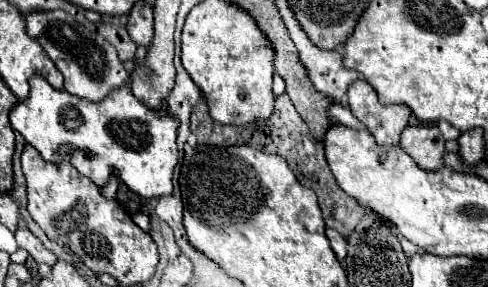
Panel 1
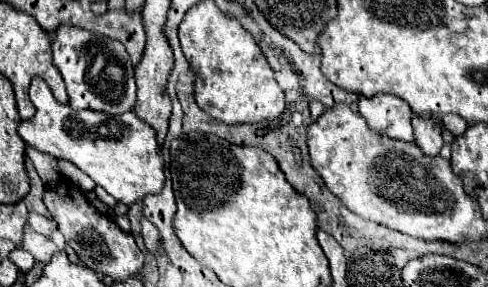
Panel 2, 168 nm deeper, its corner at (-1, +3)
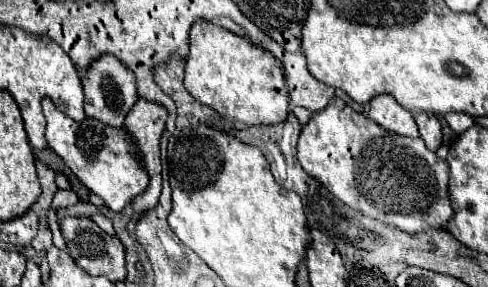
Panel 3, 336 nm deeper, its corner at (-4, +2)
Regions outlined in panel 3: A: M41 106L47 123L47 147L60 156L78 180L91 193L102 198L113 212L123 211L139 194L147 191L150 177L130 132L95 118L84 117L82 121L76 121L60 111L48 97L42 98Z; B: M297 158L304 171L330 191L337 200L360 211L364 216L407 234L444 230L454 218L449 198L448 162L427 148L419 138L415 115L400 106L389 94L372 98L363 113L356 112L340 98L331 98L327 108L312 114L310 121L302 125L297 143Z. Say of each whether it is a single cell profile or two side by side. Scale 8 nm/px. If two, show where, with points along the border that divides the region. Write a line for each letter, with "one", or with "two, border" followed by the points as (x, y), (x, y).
A: one
B: two, border (364, 112), (385, 129), (394, 131), (399, 135), (418, 137)

